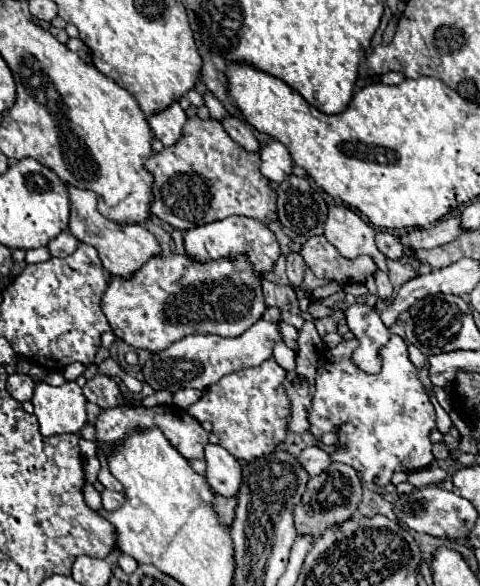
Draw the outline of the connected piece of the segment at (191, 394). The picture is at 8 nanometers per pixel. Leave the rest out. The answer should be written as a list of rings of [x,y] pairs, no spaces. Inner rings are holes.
[[[180,389],[174,393],[174,405],[178,405],[180,409],[188,409],[200,397],[202,397],[202,391],[198,391],[198,389]]]

